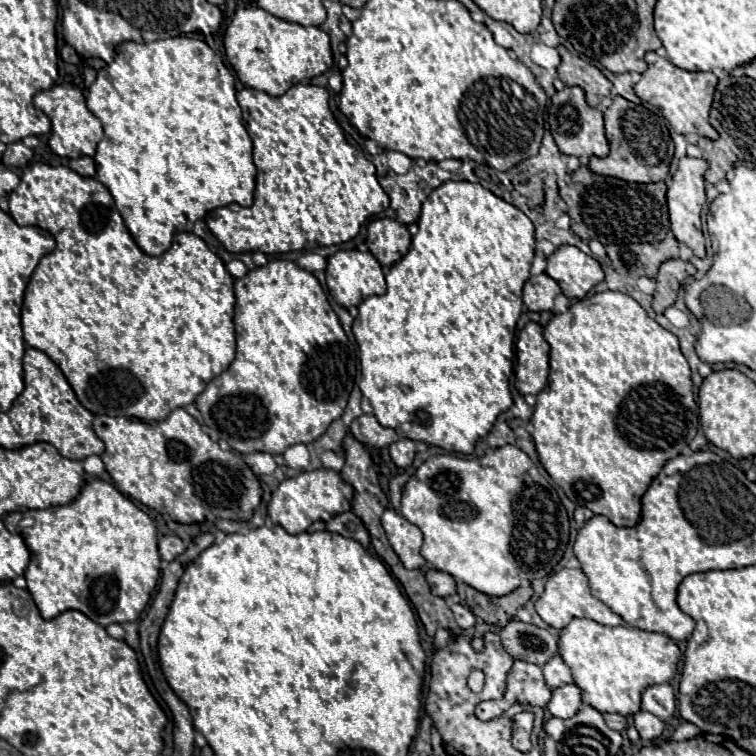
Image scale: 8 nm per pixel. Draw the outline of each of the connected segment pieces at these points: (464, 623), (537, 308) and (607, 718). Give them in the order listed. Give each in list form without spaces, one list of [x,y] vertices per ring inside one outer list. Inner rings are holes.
[[[450,604],[450,610],[454,612],[454,618],[456,618],[456,622],[458,622],[458,626],[462,630],[468,630],[468,628],[474,626],[476,618],[474,618],[474,614],[466,606],[462,606],[462,604]]]
[[[548,274],[532,276],[524,284],[524,306],[532,312],[550,312],[554,308],[554,298],[560,294],[558,282],[554,282]]]
[[[604,714],[604,722],[612,728],[612,730],[616,730],[616,732],[624,732],[626,730],[626,718],[624,716],[620,716],[620,714]]]

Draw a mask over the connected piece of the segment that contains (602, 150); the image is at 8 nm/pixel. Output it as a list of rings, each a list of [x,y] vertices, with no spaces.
[[[566,86],[564,90],[552,96],[552,104],[548,108],[548,124],[560,152],[570,156],[606,156],[608,154],[608,140],[604,136],[602,112],[586,104],[584,92],[578,86],[570,86],[570,88]]]

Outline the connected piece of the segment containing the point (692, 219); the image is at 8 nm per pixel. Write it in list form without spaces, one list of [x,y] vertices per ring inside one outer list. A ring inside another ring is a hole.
[[[684,156],[680,158],[678,170],[672,176],[672,184],[668,186],[668,214],[670,214],[670,230],[674,232],[678,242],[684,242],[698,258],[706,256],[704,250],[704,234],[700,228],[700,212],[702,204],[706,202],[704,194],[704,172],[708,170],[708,162],[704,158],[690,158]]]

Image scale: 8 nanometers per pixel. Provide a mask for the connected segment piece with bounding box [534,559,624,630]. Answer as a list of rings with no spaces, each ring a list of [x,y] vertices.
[[[578,559],[575,561],[574,566],[571,565],[570,568],[562,568],[562,570],[554,572],[548,578],[548,582],[544,586],[544,594],[536,600],[534,608],[536,608],[538,616],[548,626],[552,626],[556,630],[562,630],[564,626],[568,626],[568,622],[572,618],[590,618],[590,620],[594,620],[598,624],[604,624],[604,626],[622,626],[624,624],[624,620],[618,614],[614,614],[604,602],[600,602],[598,598],[594,598],[590,594],[588,580],[586,580],[586,576],[584,576],[584,572],[580,568]]]

